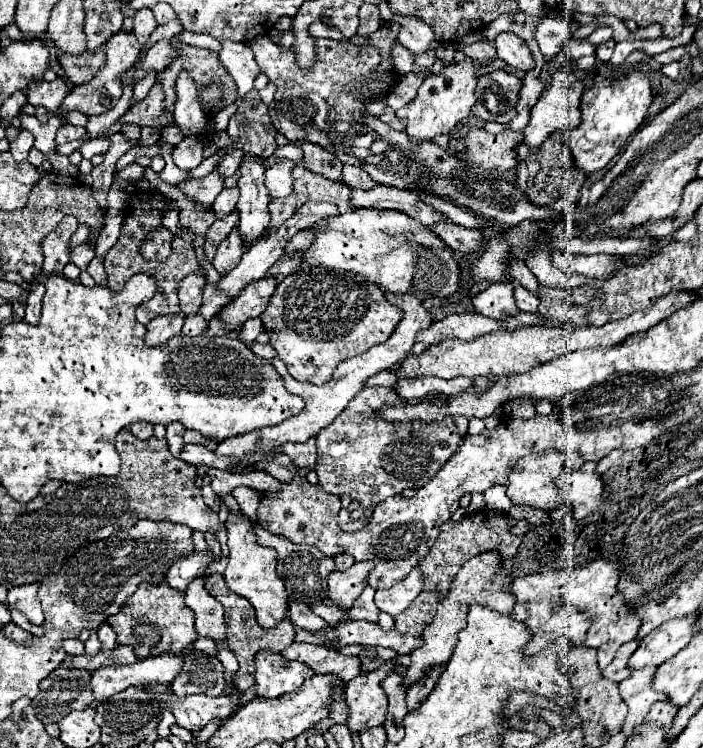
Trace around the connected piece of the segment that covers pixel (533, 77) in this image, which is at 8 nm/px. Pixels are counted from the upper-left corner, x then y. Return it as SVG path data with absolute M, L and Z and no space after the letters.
M534 68L532 72L526 74L524 86L522 86L522 92L520 92L520 102L518 102L518 106L516 106L518 116L508 124L508 128L512 128L512 130L522 130L524 124L528 122L530 110L532 110L532 106L538 102L540 94L542 94L542 88L544 88L542 82L538 80L540 70L542 70L542 68Z

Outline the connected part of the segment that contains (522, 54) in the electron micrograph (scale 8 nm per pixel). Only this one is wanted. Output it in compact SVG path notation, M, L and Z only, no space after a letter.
M502 32L496 36L494 46L498 50L498 58L504 60L508 66L520 68L520 70L532 70L534 68L534 60L530 54L530 48L526 46L526 42L512 34L512 32Z

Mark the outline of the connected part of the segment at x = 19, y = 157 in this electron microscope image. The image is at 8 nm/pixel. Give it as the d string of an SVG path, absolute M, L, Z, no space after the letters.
M22 130L20 136L10 144L10 152L16 162L22 162L28 158L28 152L32 146L34 146L34 136L28 130Z

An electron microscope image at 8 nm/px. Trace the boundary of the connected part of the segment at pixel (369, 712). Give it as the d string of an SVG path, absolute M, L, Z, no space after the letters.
M386 662L378 670L360 674L356 680L346 684L346 704L350 710L346 726L350 732L364 732L384 722L388 700L380 688L380 680L392 670L394 662Z

